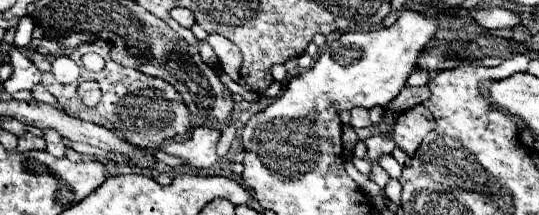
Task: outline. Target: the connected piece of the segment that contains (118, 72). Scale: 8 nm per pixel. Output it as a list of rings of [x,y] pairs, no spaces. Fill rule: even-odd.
[[[94,41],[94,43],[84,43],[78,45],[76,49],[72,49],[70,59],[74,59],[80,65],[80,79],[76,83],[82,81],[98,81],[102,87],[102,99],[96,107],[86,107],[80,97],[76,95],[76,83],[70,85],[62,85],[58,83],[50,71],[42,73],[42,85],[46,87],[48,93],[52,93],[56,97],[56,101],[62,105],[64,113],[72,115],[72,117],[80,117],[82,121],[92,121],[98,123],[110,131],[114,131],[118,137],[126,139],[128,143],[136,145],[136,147],[144,147],[144,149],[154,149],[158,147],[162,141],[166,139],[174,139],[176,135],[186,133],[192,125],[190,125],[190,113],[184,105],[184,101],[180,99],[180,93],[166,81],[162,79],[154,79],[150,75],[144,75],[136,69],[130,67],[122,67],[118,63],[114,63],[110,57],[110,43],[108,41]],[[84,53],[98,53],[104,57],[106,65],[100,73],[92,73],[88,69],[82,67],[82,55]]]

